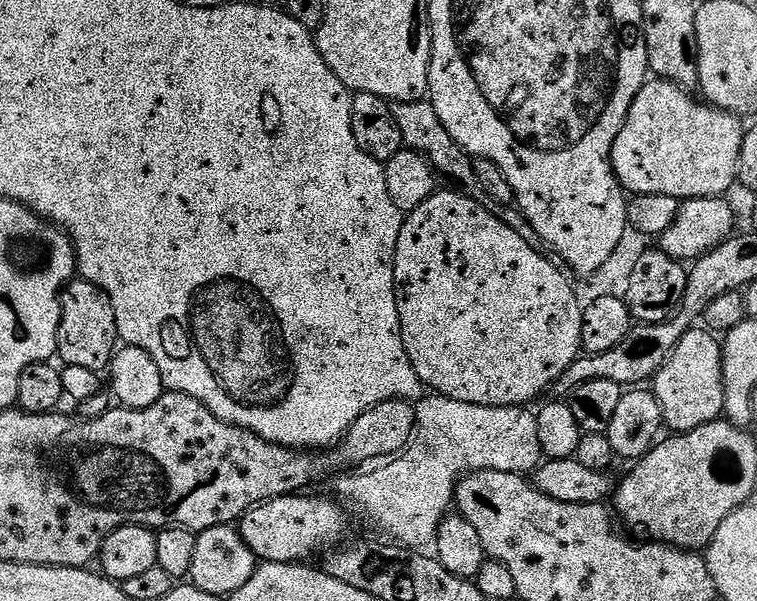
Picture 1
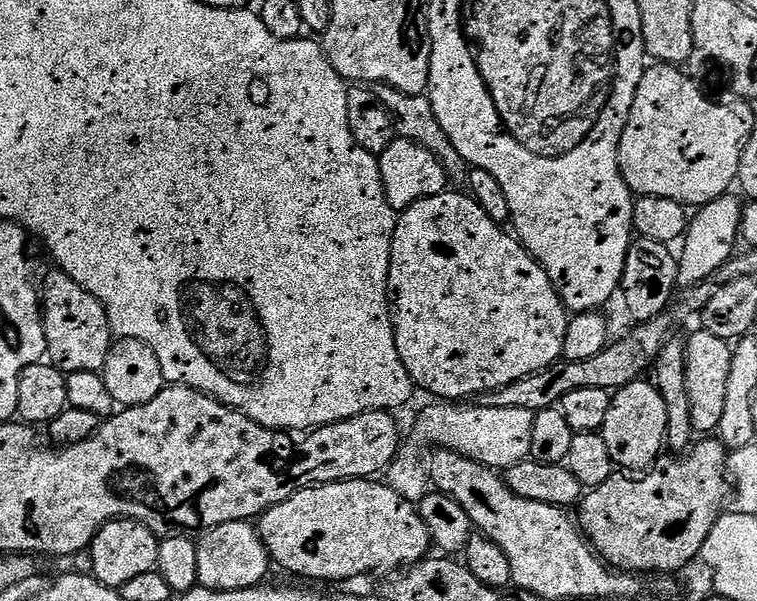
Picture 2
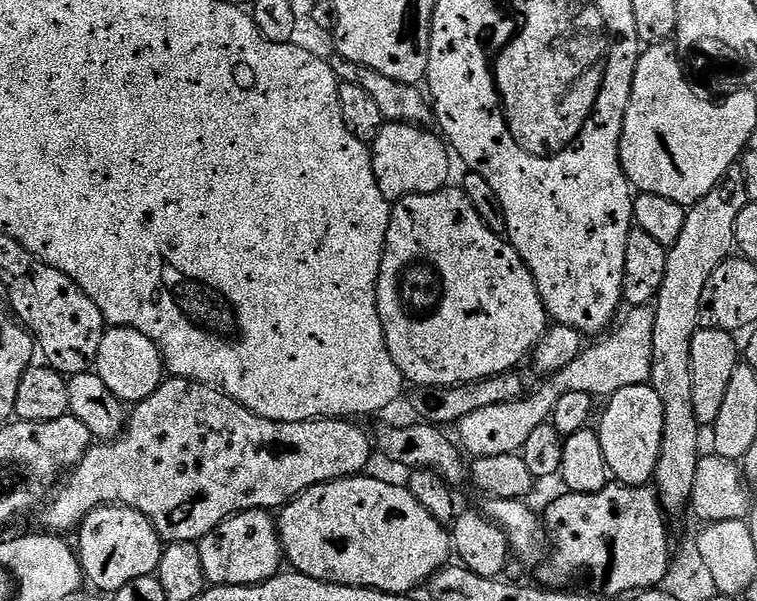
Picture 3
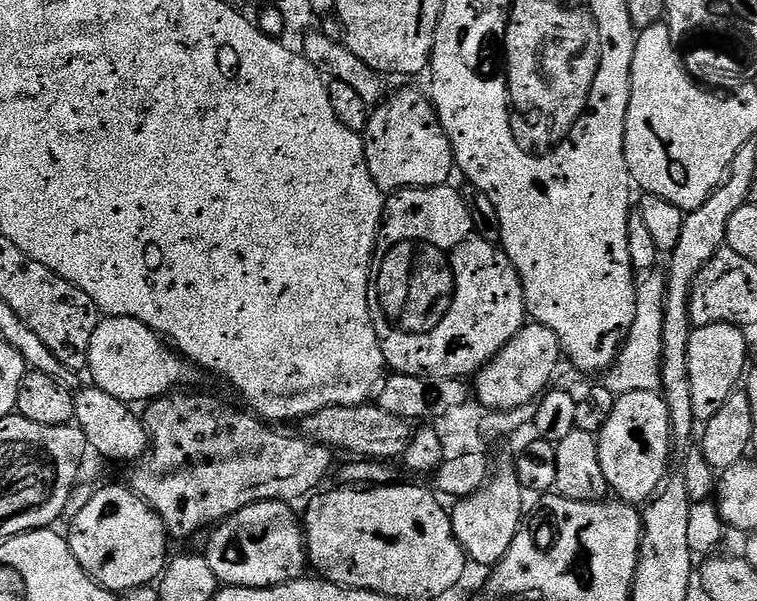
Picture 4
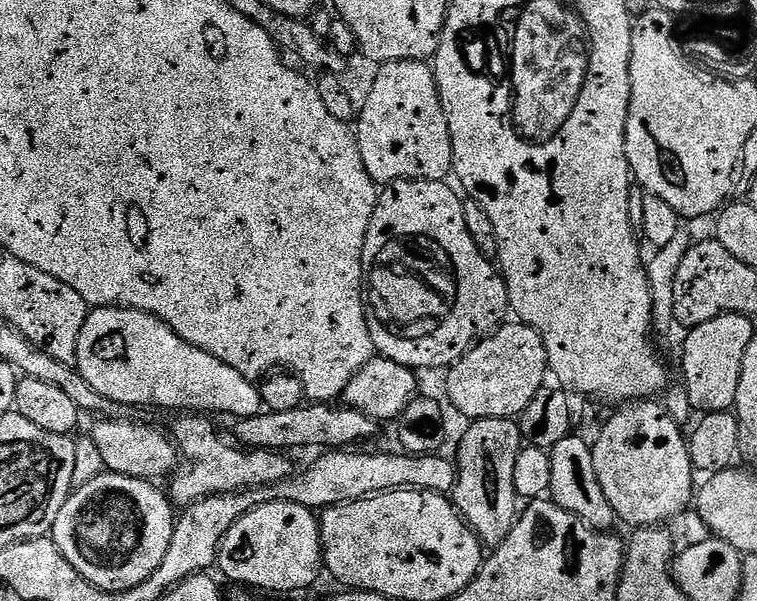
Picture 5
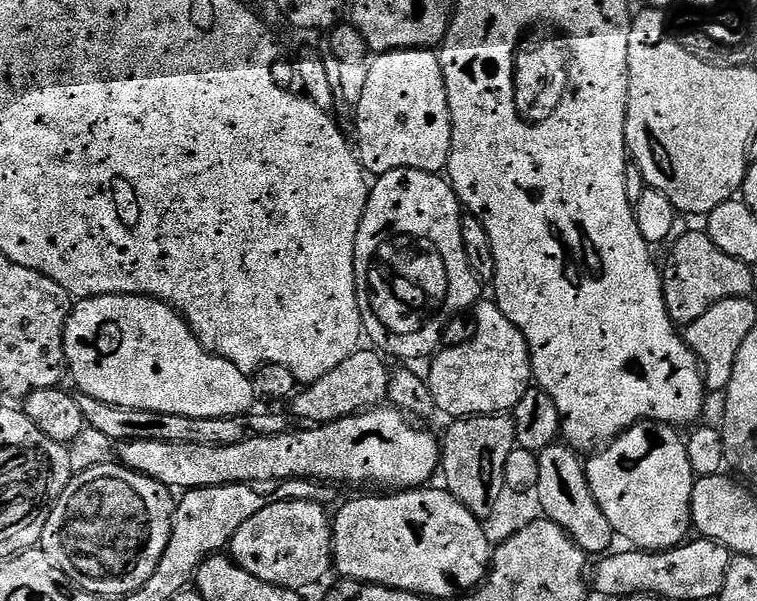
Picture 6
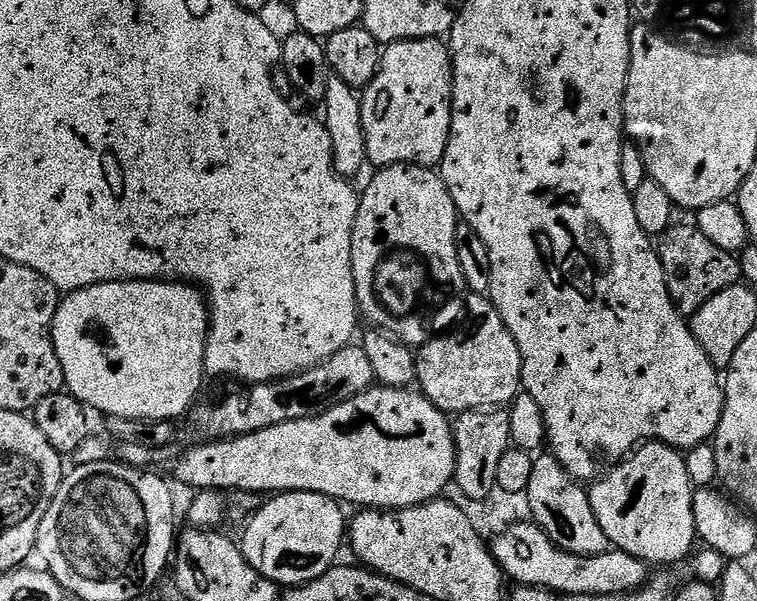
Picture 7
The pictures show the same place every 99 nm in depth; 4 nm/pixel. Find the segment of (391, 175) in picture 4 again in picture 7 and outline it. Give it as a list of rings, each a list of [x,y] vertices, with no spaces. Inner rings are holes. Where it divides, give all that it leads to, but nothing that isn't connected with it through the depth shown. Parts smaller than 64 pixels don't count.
[[[443,39],[400,40],[383,49],[376,76],[363,89],[362,130],[366,134],[368,164],[373,169],[392,164],[439,165],[446,154],[452,125],[452,53]]]

